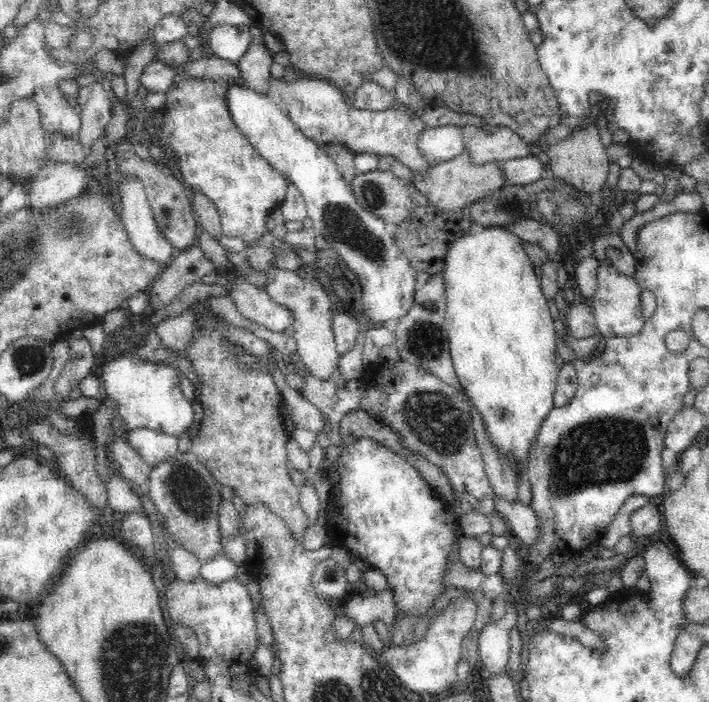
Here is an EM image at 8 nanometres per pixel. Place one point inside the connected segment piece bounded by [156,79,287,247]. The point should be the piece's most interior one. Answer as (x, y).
(215, 158)

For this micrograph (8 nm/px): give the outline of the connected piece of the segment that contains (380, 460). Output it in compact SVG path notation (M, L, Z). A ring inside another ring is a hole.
M360 438L353 443L342 445L336 465L340 472L340 484L327 508L327 536L331 547L346 547L348 551L369 563L369 568L382 570L387 586L392 588L394 604L408 616L424 618L449 591L456 588L444 583L444 570L450 558L450 552L459 552L457 539L461 532L459 516L453 504L440 496L424 478L401 455L391 448L379 445L370 438Z

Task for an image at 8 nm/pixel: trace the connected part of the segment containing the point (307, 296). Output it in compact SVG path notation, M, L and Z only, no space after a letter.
M274 266L270 267L265 274L267 280L263 288L274 302L289 310L289 318L292 319L294 330L293 336L297 340L297 352L305 368L309 370L311 376L318 380L331 380L341 354L337 352L335 333L331 327L334 314L332 314L332 306L330 306L332 300L330 300L328 292L324 290L326 285L322 286L322 282L316 277L302 279L296 271Z

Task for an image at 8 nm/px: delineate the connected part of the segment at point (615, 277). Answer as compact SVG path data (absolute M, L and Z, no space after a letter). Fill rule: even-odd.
M597 264L597 289L591 296L592 312L595 316L598 334L605 338L612 336L630 337L644 328L646 317L641 311L641 295L645 293L636 277L618 272L613 266Z

